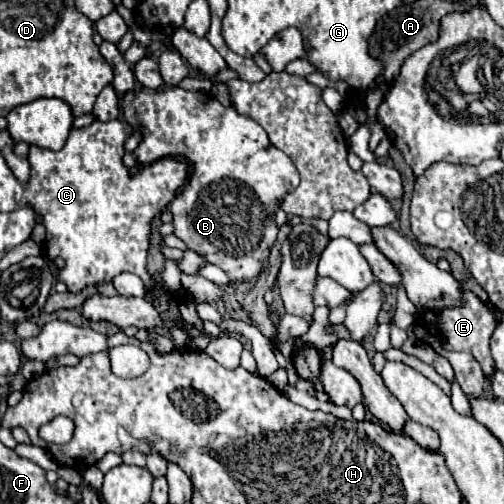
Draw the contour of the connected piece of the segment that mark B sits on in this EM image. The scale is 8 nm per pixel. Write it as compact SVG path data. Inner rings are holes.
M142 87L140 93L126 91L120 99L120 107L122 119L132 127L132 131L142 133L142 141L134 149L136 163L148 165L162 157L178 157L188 159L192 165L188 183L168 205L174 217L174 235L182 239L188 249L200 253L208 263L220 267L230 279L228 285L234 287L240 281L258 279L262 265L270 255L270 247L278 237L274 213L280 209L284 195L292 193L300 185L300 175L292 159L270 143L266 131L256 121L236 113L234 107L224 107L208 93L186 91L182 87L172 87L166 91Z

